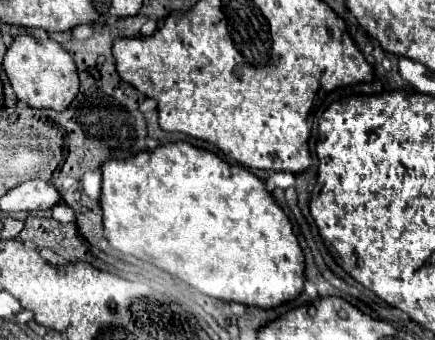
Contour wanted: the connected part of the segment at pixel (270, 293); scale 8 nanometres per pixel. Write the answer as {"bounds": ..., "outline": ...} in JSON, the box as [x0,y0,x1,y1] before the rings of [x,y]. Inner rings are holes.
{"bounds":[100,142,304,308],"outline":[[[170,142],[170,144],[160,144],[154,150],[142,150],[132,154],[130,158],[120,158],[114,160],[110,158],[110,162],[104,162],[100,166],[102,170],[102,194],[100,194],[100,208],[104,212],[102,216],[102,224],[104,224],[104,238],[110,242],[112,248],[136,256],[144,262],[154,264],[156,268],[184,280],[186,284],[190,284],[192,288],[196,288],[198,292],[212,296],[212,298],[220,298],[220,300],[232,300],[232,302],[240,302],[246,306],[260,306],[260,308],[270,308],[270,306],[280,306],[288,300],[298,298],[298,294],[302,292],[302,284],[304,284],[304,254],[302,248],[292,232],[292,224],[288,220],[288,216],[282,212],[282,208],[276,204],[276,200],[270,196],[270,192],[266,192],[264,182],[260,178],[256,178],[252,172],[248,172],[244,166],[234,166],[234,172],[230,168],[230,164],[226,160],[222,160],[218,154],[210,152],[210,150],[202,150],[198,146],[192,146],[188,142]]]}

